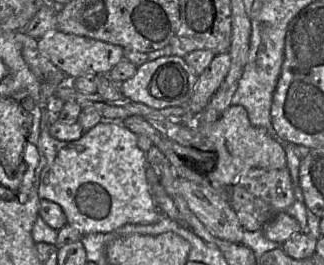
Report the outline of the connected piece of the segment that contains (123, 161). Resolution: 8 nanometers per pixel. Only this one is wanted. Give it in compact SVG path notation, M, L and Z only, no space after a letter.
M42 108L40 146L46 158L46 165L41 171L38 195L40 199L60 205L66 215L67 224L86 235L112 232L126 224L152 224L161 218L163 213L157 207L150 191L147 155L138 147L136 133L127 129L121 122L103 119L85 131L79 139L61 141L51 136L49 126L45 124L45 112Z

